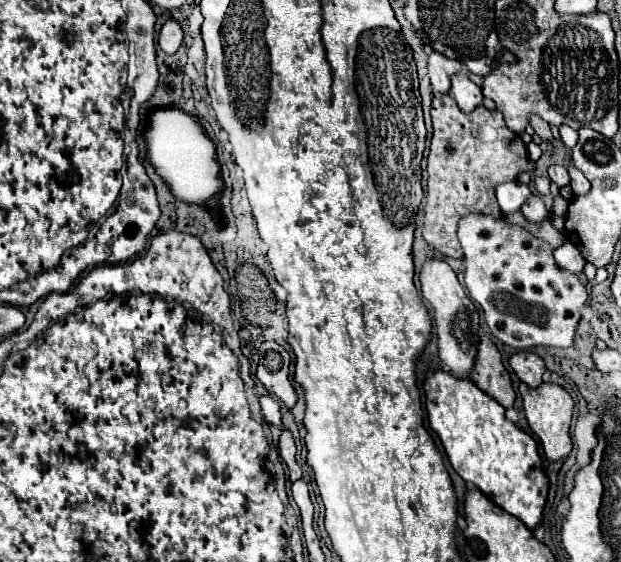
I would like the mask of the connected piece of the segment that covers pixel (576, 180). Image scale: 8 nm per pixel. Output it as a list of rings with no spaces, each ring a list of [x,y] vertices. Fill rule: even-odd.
[[[573,164],[569,166],[569,176],[571,176],[571,188],[573,188],[575,196],[583,196],[583,194],[589,192],[589,188],[591,188],[589,180],[587,180],[587,178],[583,176],[583,172],[579,172]]]

